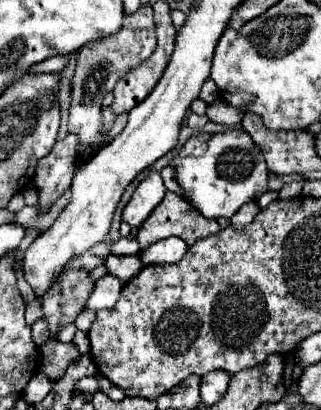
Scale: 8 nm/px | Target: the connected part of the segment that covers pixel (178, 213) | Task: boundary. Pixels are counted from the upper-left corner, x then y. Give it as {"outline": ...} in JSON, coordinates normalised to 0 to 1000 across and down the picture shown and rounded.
{"outline":[[[520,466],[508,490],[470,520],[470,529],[433,554],[427,588],[439,607],[520,583],[564,578],[583,598],[601,598],[614,583],[651,578],[676,563],[676,534],[632,534],[570,480]]]}

